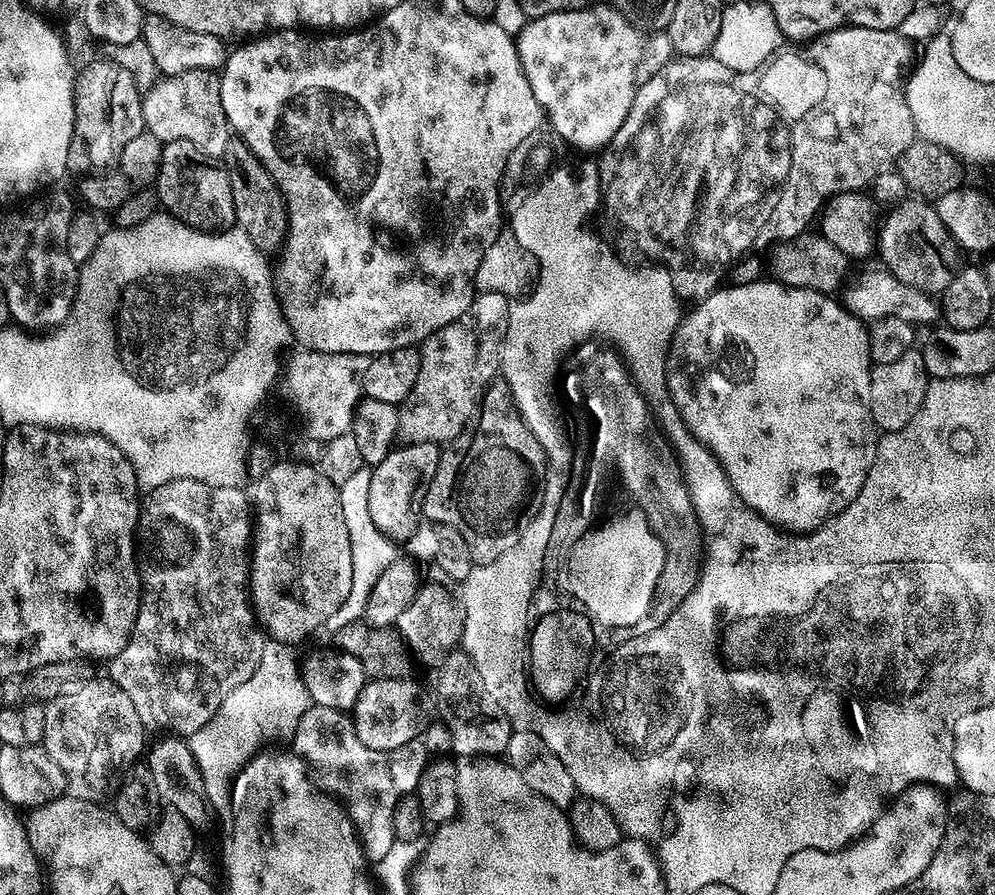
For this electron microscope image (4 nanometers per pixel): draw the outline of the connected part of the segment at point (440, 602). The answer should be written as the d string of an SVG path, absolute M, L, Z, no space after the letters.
M424 582L417 590L414 602L406 606L402 618L398 618L394 627L406 641L409 653L419 663L421 660L426 667L436 670L442 662L446 662L449 654L461 647L464 639L464 614L459 599L453 593L451 596L440 584Z

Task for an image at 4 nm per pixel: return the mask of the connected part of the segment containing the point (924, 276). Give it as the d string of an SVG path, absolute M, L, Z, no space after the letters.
M905 198L891 209L888 217L883 217L878 228L878 256L884 259L883 267L892 273L894 278L906 282L906 286L917 288L929 294L942 294L950 282L954 282L958 269L961 267L961 249L946 230L942 218L938 218L935 207L927 200Z

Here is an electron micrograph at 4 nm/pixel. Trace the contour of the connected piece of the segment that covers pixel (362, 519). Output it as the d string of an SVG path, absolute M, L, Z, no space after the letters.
M363 466L356 470L350 479L339 487L340 508L343 514L343 524L346 526L347 538L350 540L351 550L351 586L350 594L346 600L324 623L323 631L328 634L335 634L342 626L348 623L355 623L365 610L365 604L369 600L370 592L378 577L385 570L386 566L396 558L395 543L380 532L370 522L369 507L366 506L366 497L369 493L369 482L372 477L371 469Z

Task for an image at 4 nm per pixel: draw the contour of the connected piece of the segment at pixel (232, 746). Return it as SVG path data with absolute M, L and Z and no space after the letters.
M271 638L265 639L262 646L262 658L258 662L258 670L254 670L254 674L250 674L250 678L246 678L246 682L242 682L242 686L230 690L230 694L226 694L226 698L219 710L210 718L210 722L206 722L187 741L194 762L200 771L200 780L204 783L204 799L208 801L213 813L219 814L219 812L224 812L227 808L229 811L233 807L232 788L236 775L243 771L245 764L263 749L260 747L267 740L282 735L284 731L285 735L289 730L295 728L298 718L302 718L302 714L310 706L307 695L301 691L303 684L298 669L298 656L296 660L296 656L292 652L295 652L293 645L283 644Z

